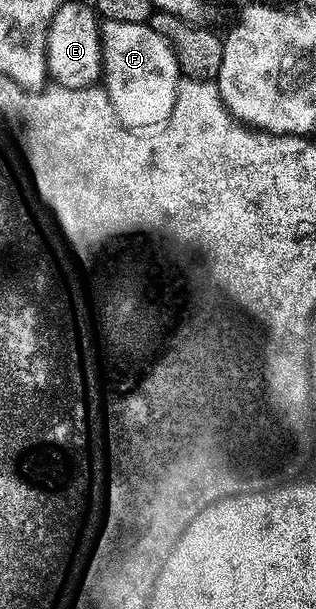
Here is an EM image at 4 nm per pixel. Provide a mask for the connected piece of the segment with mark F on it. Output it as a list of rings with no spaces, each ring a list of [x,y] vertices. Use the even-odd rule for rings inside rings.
[[[104,20],[100,26],[102,80],[116,117],[133,130],[155,130],[167,125],[176,105],[176,89],[182,83],[180,64],[172,41],[151,23]]]

